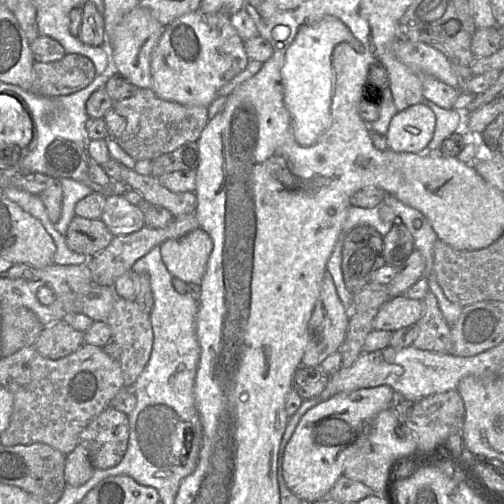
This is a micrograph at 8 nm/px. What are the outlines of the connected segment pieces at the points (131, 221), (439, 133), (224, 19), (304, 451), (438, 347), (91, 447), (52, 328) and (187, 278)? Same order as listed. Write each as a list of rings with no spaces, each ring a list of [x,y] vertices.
[[[122,195],[106,197],[100,220],[113,236],[139,231],[145,225],[142,210],[130,204]]]
[[[423,100],[435,115],[435,128],[433,136],[428,145],[424,148],[426,153],[438,153],[440,144],[444,139],[450,136],[455,131],[462,128],[464,123],[464,114],[453,109],[443,109],[436,104]]]
[[[200,11],[182,15],[165,27],[151,57],[152,90],[161,99],[185,106],[208,106],[219,90],[249,63],[244,41],[229,17]]]
[[[388,385],[338,393],[308,410],[298,423],[282,457],[282,474],[290,491],[309,503],[325,497],[343,474],[347,458],[367,440],[376,416],[390,408],[394,390]]]
[[[429,290],[424,299],[424,313],[417,322],[419,332],[412,346],[420,350],[451,354],[451,326],[446,322],[435,295]]]
[[[109,405],[81,432],[79,444],[87,451],[88,458],[94,469],[108,469],[121,462],[127,450],[128,440],[128,415]]]
[[[62,320],[44,327],[34,347],[42,356],[57,360],[76,352],[83,344],[84,333]]]
[[[201,228],[160,245],[164,265],[170,274],[186,283],[201,284],[213,250],[213,240]]]

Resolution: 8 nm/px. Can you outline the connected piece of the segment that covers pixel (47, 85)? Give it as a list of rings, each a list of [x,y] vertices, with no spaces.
[[[66,54],[59,61],[33,64],[33,93],[46,97],[66,96],[87,87],[96,77],[94,63],[81,54]]]

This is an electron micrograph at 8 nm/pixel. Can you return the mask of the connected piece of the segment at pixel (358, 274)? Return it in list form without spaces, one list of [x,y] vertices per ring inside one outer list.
[[[367,224],[354,227],[344,239],[343,279],[353,295],[372,282],[373,274],[386,264],[383,248],[383,236]]]

